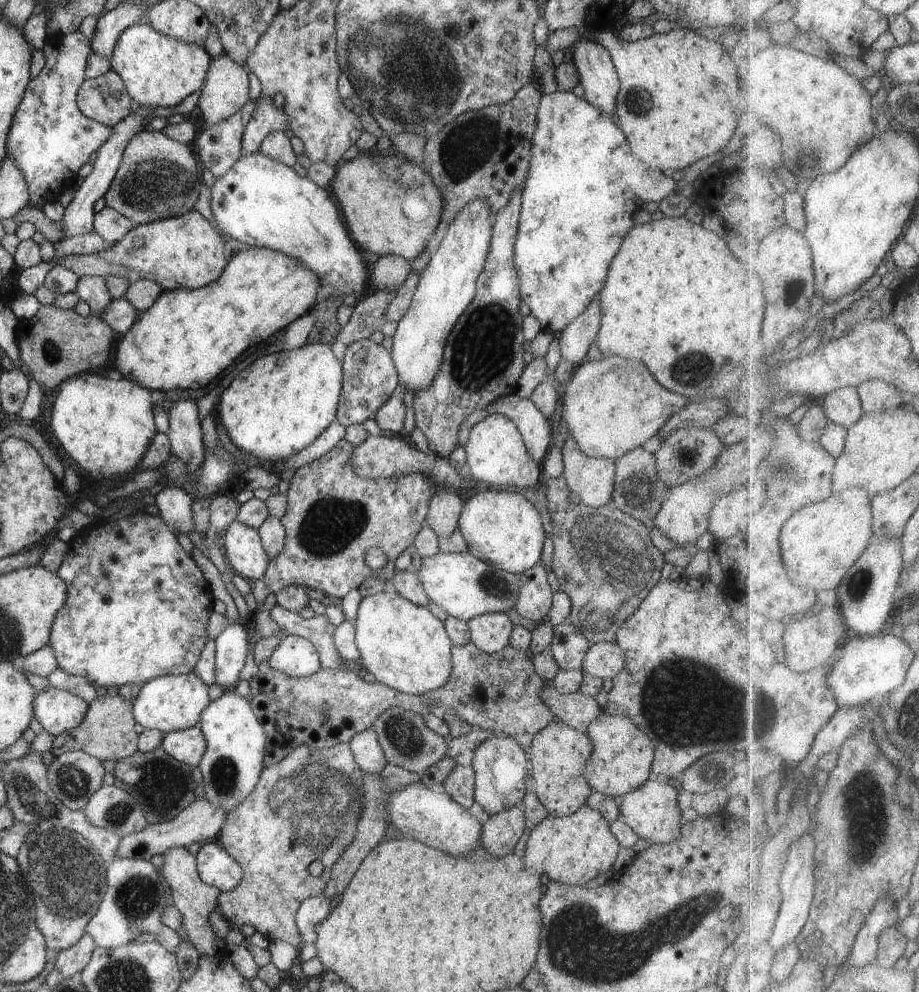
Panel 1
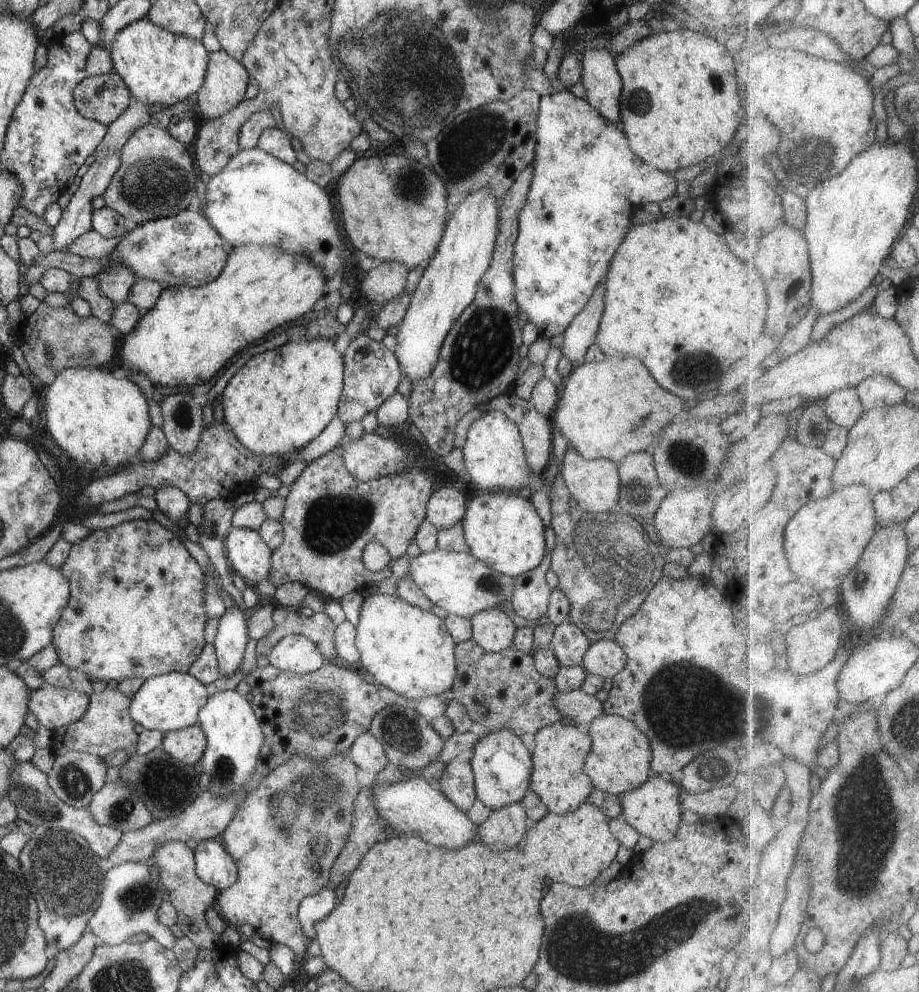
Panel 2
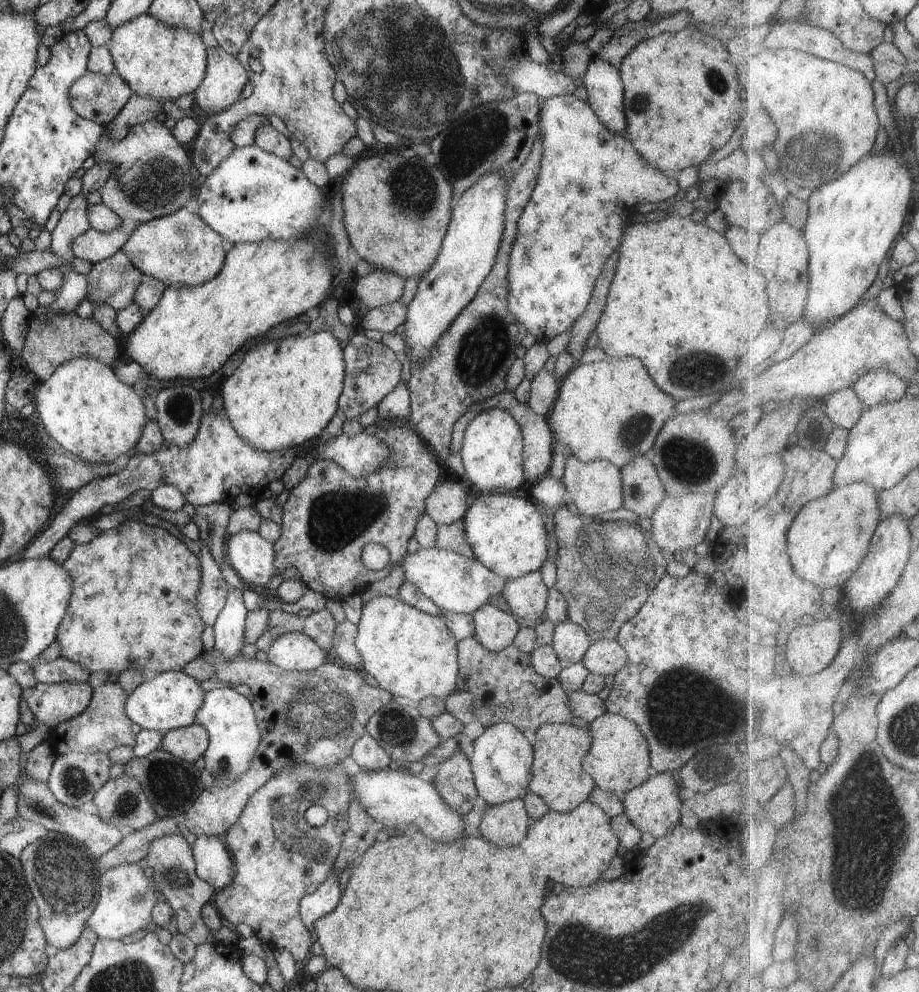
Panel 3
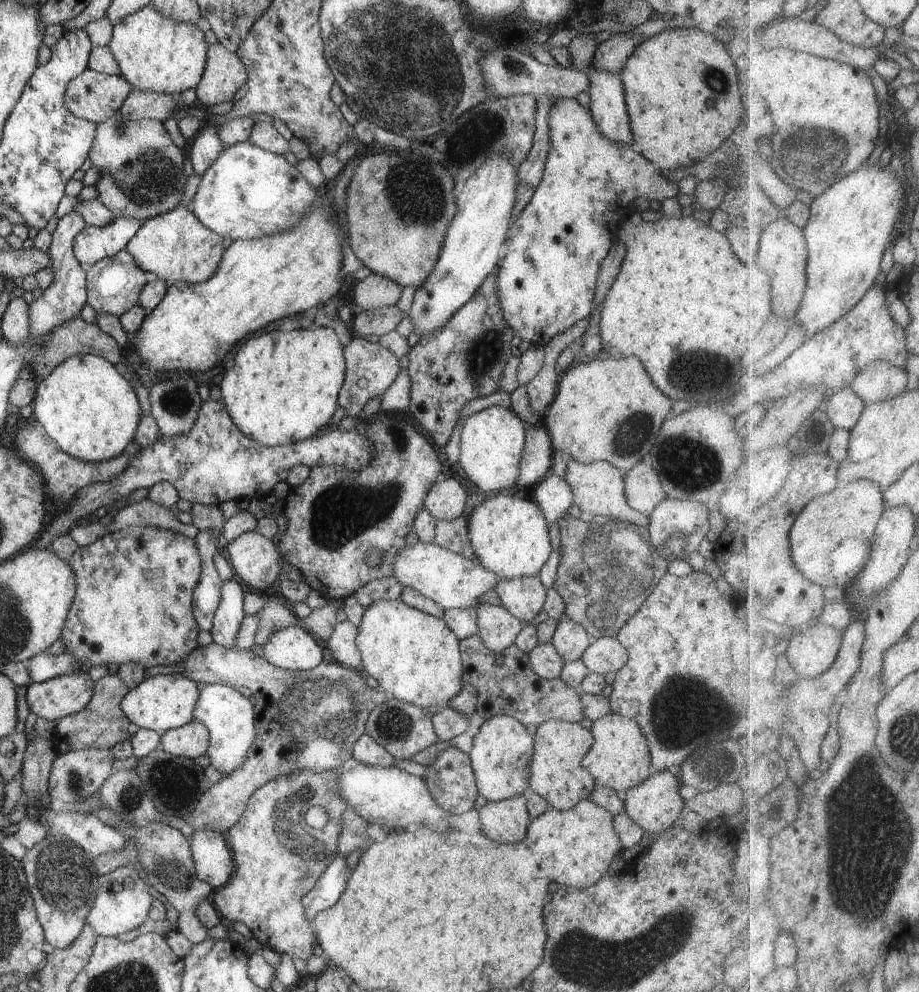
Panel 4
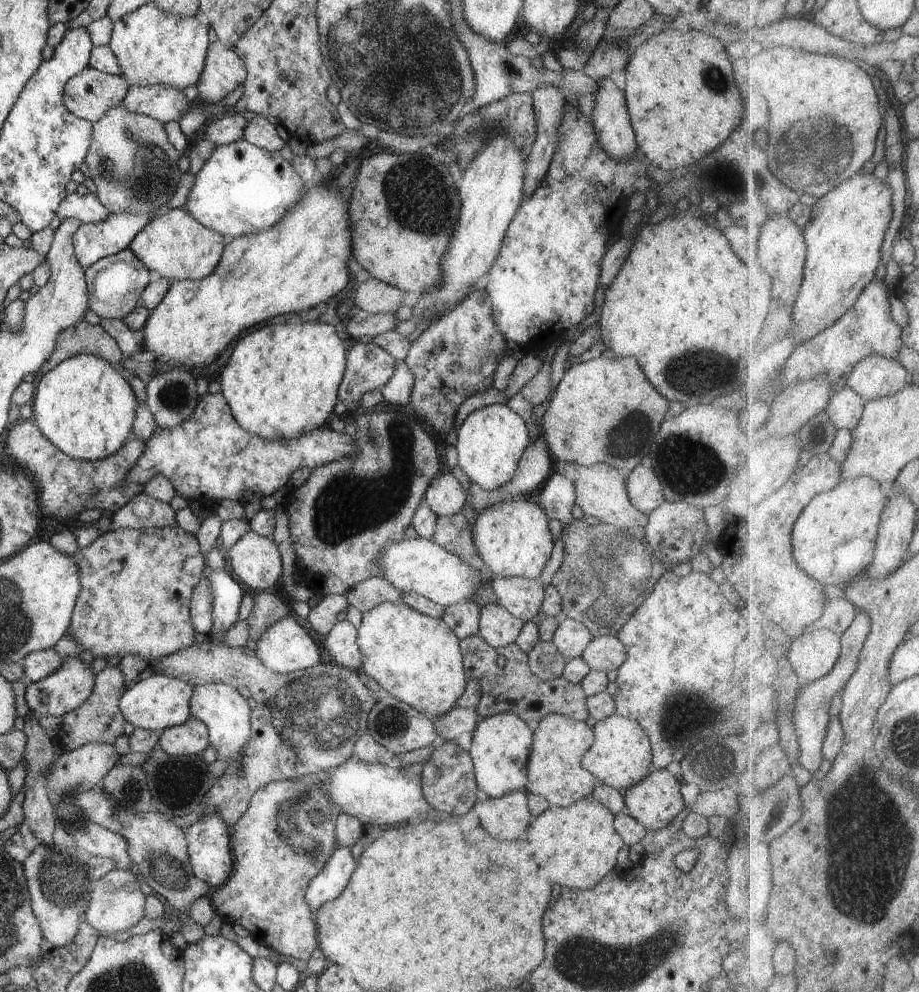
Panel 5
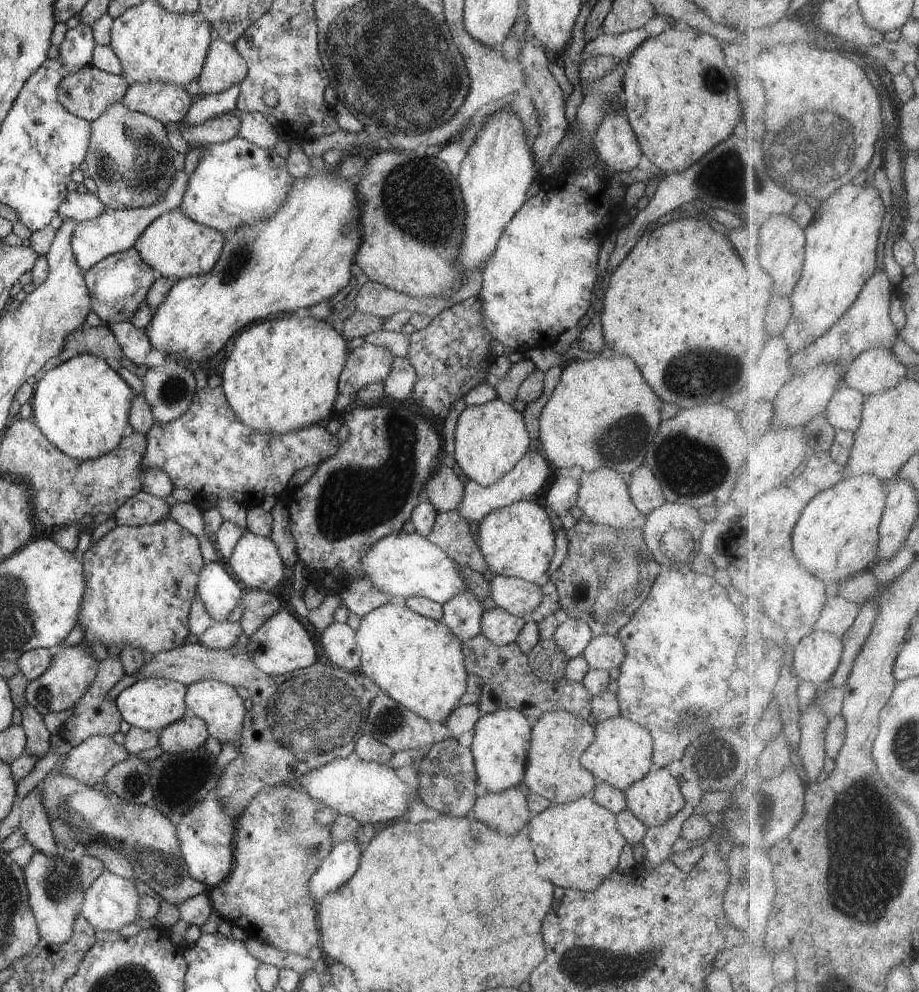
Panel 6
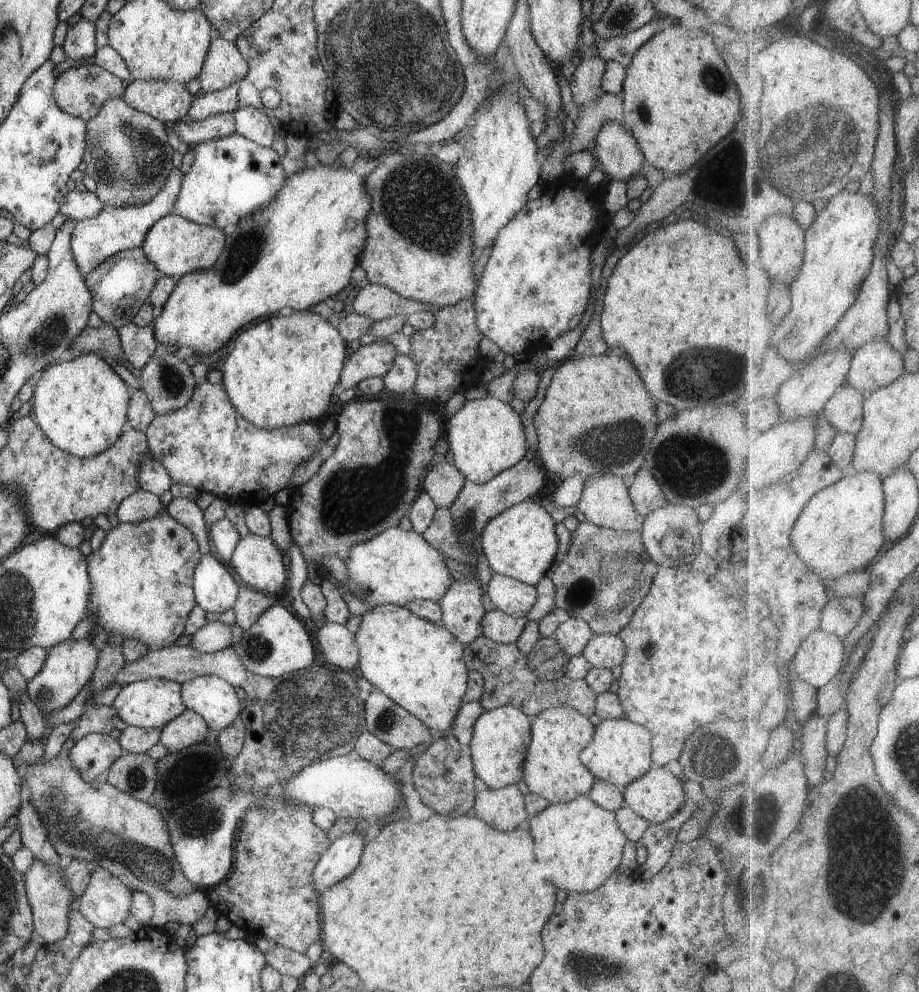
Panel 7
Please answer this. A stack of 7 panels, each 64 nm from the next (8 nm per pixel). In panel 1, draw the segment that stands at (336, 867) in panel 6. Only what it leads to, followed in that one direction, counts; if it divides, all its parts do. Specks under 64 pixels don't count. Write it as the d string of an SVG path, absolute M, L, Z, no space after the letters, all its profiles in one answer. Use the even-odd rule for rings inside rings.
M322 894L301 902L295 916L295 923L301 934L302 946L317 941L315 926L330 914L330 901Z

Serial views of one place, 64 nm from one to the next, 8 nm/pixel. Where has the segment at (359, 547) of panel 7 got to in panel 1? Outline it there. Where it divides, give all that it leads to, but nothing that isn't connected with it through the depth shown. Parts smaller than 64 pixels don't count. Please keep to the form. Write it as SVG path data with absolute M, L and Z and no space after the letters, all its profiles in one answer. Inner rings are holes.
M438 551L431 557L422 559L422 568L415 570L429 600L446 610L450 617L469 621L472 617L490 613L506 613L510 608L515 608L519 595L519 575L495 569L490 563L476 558L468 551L465 553L443 553Z

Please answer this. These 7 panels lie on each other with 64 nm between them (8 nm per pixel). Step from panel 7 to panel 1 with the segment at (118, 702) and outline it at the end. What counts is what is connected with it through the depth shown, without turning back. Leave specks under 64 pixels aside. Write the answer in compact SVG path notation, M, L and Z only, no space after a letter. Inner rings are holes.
M194 671L188 674L164 675L149 680L133 703L135 721L146 729L156 729L163 734L186 730L198 725L200 713L211 703L207 685Z

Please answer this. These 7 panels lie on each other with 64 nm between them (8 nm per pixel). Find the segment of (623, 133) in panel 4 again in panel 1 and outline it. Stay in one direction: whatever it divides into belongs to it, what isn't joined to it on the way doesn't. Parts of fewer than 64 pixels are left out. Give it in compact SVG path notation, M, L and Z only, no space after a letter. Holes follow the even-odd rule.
M585 37L574 43L573 49L571 58L584 88L584 98L614 116L620 85L608 51L599 42Z

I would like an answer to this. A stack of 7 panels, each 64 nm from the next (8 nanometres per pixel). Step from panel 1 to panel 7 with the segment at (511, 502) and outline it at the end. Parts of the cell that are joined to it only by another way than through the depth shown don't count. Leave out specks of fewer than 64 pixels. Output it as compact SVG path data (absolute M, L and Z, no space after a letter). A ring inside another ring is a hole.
M528 499L491 518L481 532L480 544L494 573L535 586L555 566L558 552L556 523L544 507Z

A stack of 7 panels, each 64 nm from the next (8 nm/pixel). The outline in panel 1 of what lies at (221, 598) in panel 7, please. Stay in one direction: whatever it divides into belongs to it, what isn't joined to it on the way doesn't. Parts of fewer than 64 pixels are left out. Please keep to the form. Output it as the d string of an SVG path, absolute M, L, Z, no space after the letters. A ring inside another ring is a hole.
M245 621L228 625L226 630L215 638L215 683L224 692L234 692L240 681L240 670L248 656L248 634Z

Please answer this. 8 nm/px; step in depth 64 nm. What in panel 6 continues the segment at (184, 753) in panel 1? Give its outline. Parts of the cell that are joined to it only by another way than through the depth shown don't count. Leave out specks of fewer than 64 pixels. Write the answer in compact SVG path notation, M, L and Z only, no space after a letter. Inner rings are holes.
M191 712L158 733L160 748L173 755L204 747L209 736L206 722Z

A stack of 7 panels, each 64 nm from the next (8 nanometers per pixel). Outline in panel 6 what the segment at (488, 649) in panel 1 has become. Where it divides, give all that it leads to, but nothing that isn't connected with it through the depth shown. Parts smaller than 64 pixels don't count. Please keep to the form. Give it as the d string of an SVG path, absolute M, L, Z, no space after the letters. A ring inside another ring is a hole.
M503 608L485 609L481 616L480 632L490 642L504 646L515 642L526 623L525 618L514 616Z

